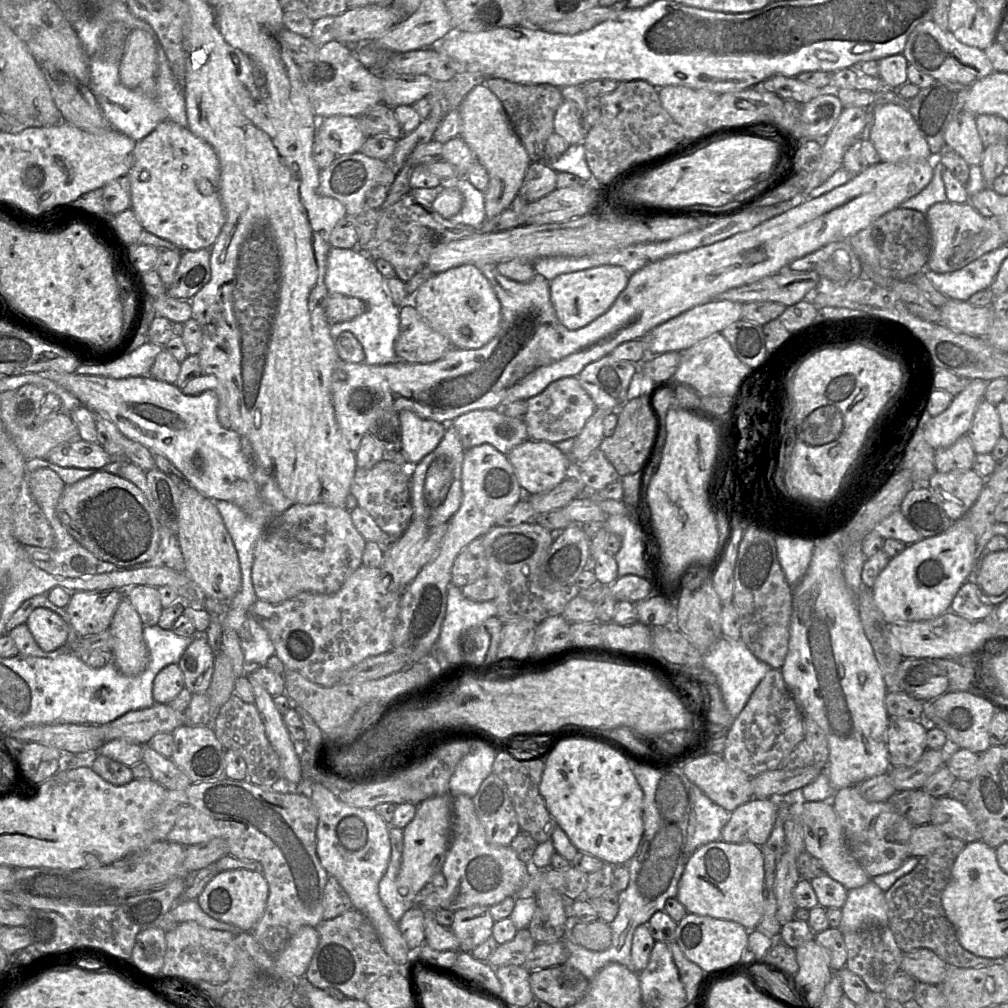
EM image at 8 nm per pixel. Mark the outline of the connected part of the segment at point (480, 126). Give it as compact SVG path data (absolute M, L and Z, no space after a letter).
M484 83L472 88L457 109L461 118L460 136L489 175L489 184L484 191L484 208L486 219L492 219L508 208L518 195L531 160L501 101Z

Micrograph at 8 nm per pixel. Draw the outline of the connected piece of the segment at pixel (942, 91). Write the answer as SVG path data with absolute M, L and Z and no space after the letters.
M935 81L931 86L920 89L919 93L915 97L904 99L899 96L897 89L884 87L880 91L874 93L874 100L872 104L867 107L867 123L853 143L860 143L869 139L875 114L879 107L885 104L895 104L904 108L912 115L922 136L929 146L932 157L936 157L945 145L945 130L956 115L963 110L964 102L969 90L970 85L949 81Z

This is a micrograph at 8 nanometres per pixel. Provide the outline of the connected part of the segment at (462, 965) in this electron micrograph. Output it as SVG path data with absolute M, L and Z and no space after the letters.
M458 951L456 962L450 967L468 978L485 984L494 991L502 992L502 985L496 975L496 969L487 961L474 958L471 952Z

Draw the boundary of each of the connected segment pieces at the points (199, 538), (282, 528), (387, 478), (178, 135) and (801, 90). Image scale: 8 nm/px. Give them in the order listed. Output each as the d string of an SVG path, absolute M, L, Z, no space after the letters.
M193 487L182 489L178 522L178 542L186 573L206 596L229 601L241 588L237 551L216 504Z
M324 503L293 504L269 522L256 545L252 566L256 596L279 605L303 592L334 594L362 565L365 545L346 508Z
M388 456L369 469L356 468L350 495L356 499L357 506L367 512L391 540L398 539L414 518L411 472L402 472Z
M171 120L159 123L147 136L136 141L133 163L128 172L131 209L143 230L176 245L178 250L210 249L225 223L220 197L220 162L213 147L186 126Z
M775 75L753 87L772 92L784 100L792 100L804 105L822 94L833 93L837 96L837 89L830 85L817 88L801 82L797 77Z

